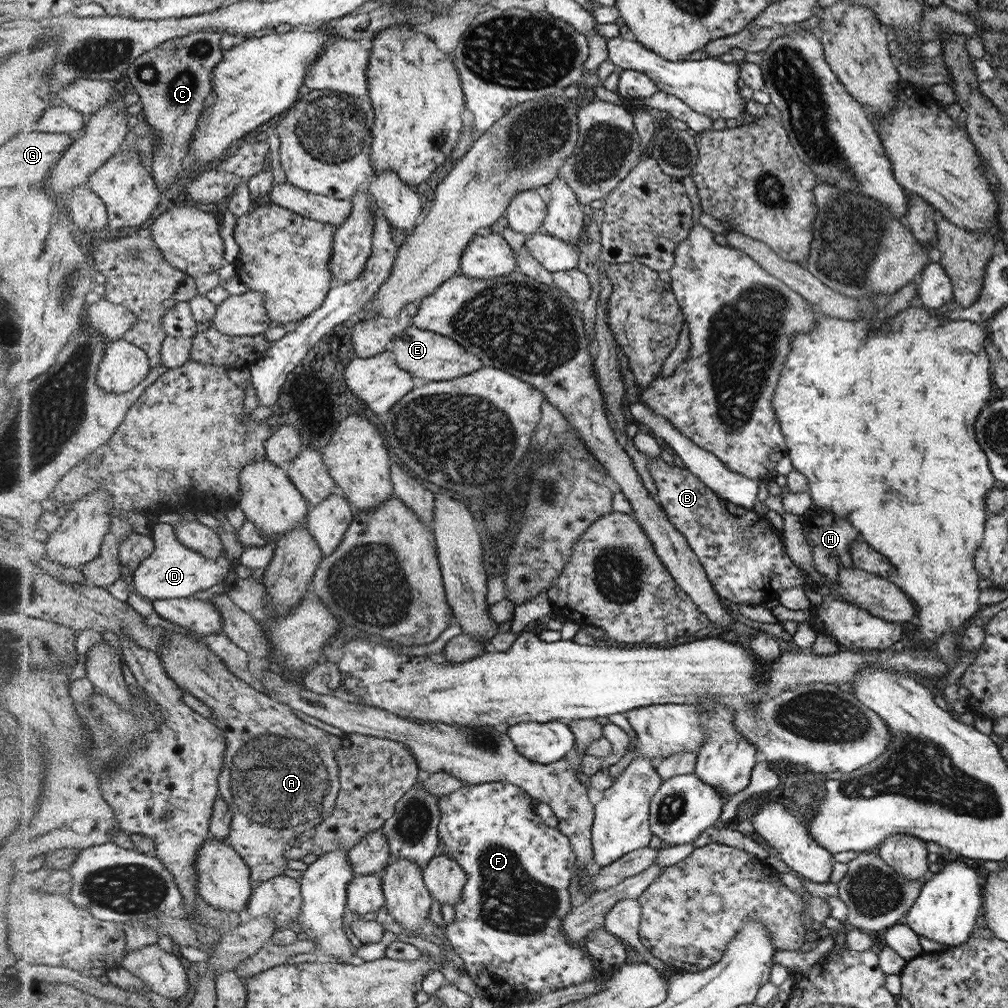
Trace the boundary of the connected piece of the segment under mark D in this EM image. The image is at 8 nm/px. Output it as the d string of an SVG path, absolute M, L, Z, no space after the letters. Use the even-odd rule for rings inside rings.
M157 522L153 526L153 539L155 540L156 550L152 557L145 560L138 568L135 579L134 579L134 591L143 594L153 601L160 599L183 599L189 596L194 596L194 594L199 594L198 592L204 592L208 590L208 587L214 588L218 584L222 584L226 580L230 570L232 570L232 564L228 560L228 556L224 553L221 557L217 559L206 558L204 555L192 550L189 546L186 546L178 536L175 529L175 522L161 523Z

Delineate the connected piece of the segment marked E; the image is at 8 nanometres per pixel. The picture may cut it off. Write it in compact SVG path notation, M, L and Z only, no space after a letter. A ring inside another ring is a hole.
M414 325L408 326L392 343L392 354L396 364L399 364L399 367L406 370L410 376L422 378L428 382L453 380L484 368L483 361L479 357L474 353L468 353L462 345L451 340L451 337Z

